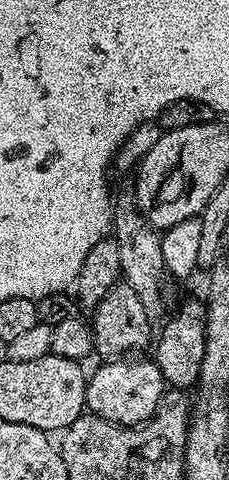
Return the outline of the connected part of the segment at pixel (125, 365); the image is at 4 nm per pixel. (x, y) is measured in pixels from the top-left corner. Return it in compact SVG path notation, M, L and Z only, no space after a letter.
M110 358L102 362L94 373L89 373L86 382L86 408L89 415L99 416L113 424L122 424L125 428L136 428L152 419L168 385L153 359L138 359L142 358Z

